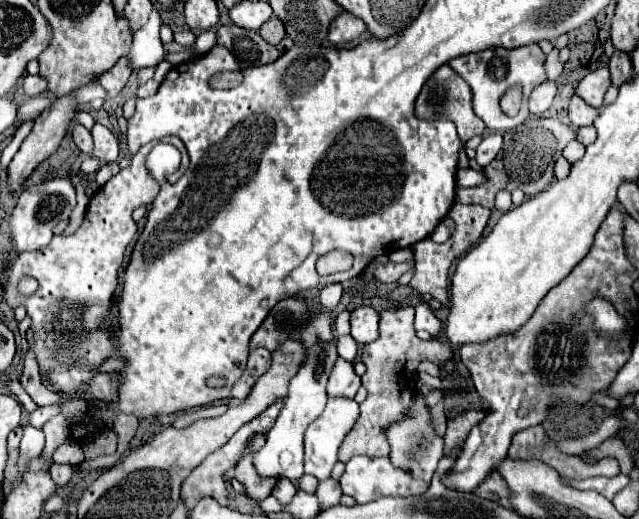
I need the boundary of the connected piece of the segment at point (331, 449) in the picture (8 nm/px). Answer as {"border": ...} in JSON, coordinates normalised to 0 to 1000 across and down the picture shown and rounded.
{"border":[[[516,765],[510,776],[507,796],[485,815],[485,823],[479,827],[479,842],[476,842],[476,908],[482,915],[491,915],[495,923],[513,923],[516,908],[523,900],[523,892],[529,888],[529,861],[532,850],[541,842],[541,834],[551,827],[551,819],[560,807],[560,776],[554,769],[541,769],[541,765]]]}

